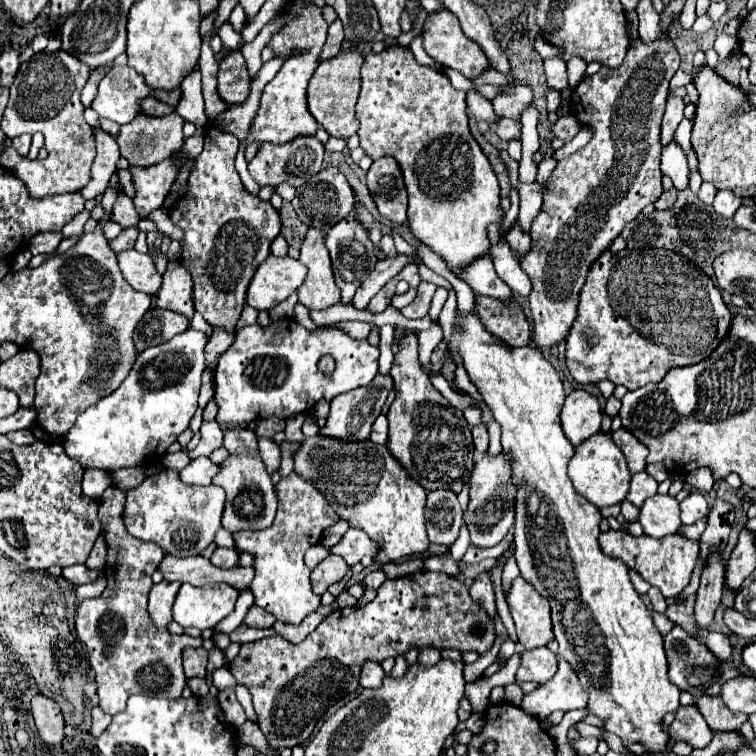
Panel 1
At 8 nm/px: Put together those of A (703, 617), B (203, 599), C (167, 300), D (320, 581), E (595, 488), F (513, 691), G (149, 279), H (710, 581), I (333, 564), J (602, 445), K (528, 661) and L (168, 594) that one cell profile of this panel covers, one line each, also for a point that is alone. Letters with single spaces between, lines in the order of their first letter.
A H
B
C
D I
E J
F
G
K
L

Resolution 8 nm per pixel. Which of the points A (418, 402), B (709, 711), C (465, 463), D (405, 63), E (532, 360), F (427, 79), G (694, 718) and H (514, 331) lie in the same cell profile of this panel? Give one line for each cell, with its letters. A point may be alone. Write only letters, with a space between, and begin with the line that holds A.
A C
B
D F
E
G
H

